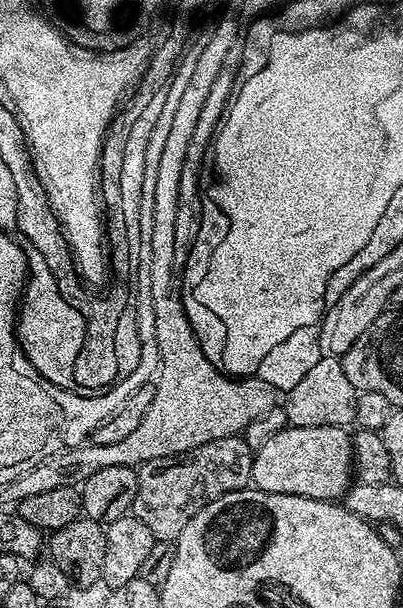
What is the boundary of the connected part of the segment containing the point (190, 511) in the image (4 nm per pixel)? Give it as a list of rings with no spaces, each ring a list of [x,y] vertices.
[[[242,434],[221,437],[217,441],[205,441],[205,445],[197,445],[197,449],[189,449],[185,453],[177,453],[173,457],[161,457],[148,463],[139,464],[137,470],[137,497],[133,501],[131,511],[149,528],[149,533],[160,543],[169,543],[181,537],[185,525],[205,509],[217,497],[225,497],[225,493],[246,491],[252,486],[251,474],[255,452]]]

